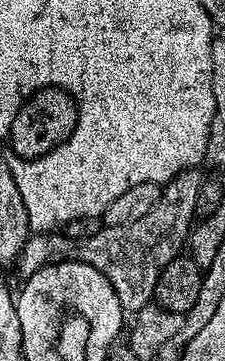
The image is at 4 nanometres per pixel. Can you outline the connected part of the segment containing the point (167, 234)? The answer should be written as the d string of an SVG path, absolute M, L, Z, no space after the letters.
M201 169L185 170L174 177L173 182L165 183L162 199L148 212L132 224L106 226L95 234L71 237L66 232L34 232L29 244L19 252L16 269L22 276L37 272L39 266L51 266L57 262L83 262L92 264L116 288L123 311L136 312L151 305L154 289L160 280L160 272L174 258L183 253L195 221L194 205L197 189L204 177Z

